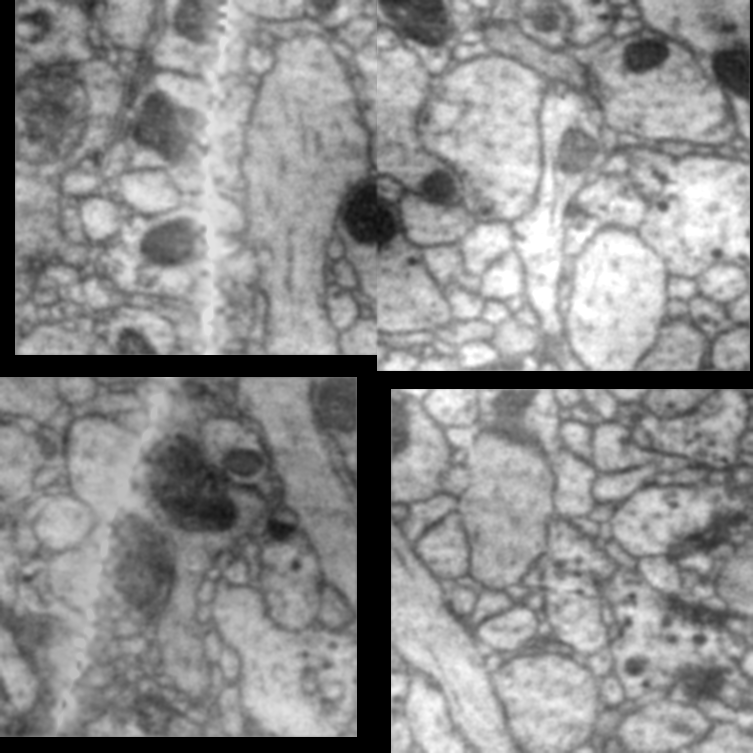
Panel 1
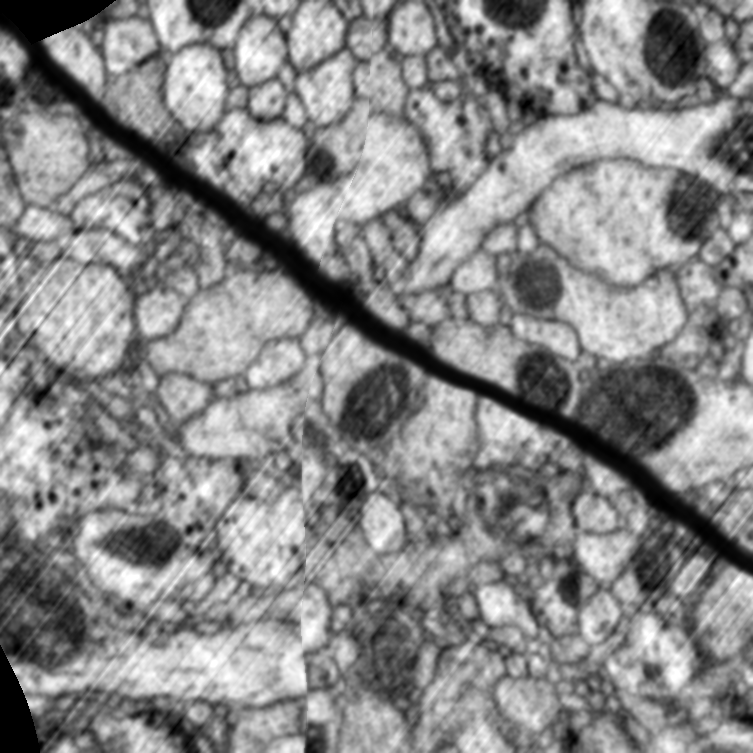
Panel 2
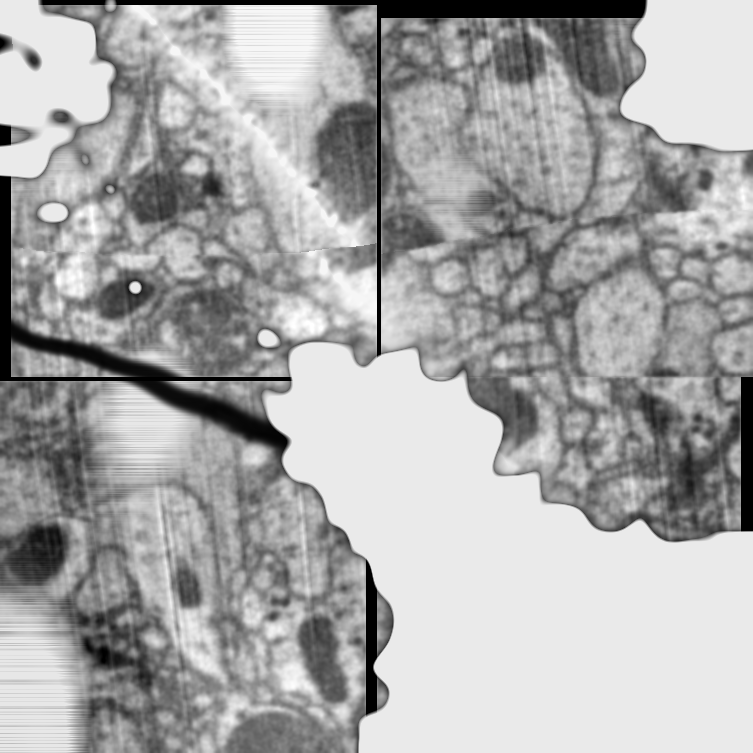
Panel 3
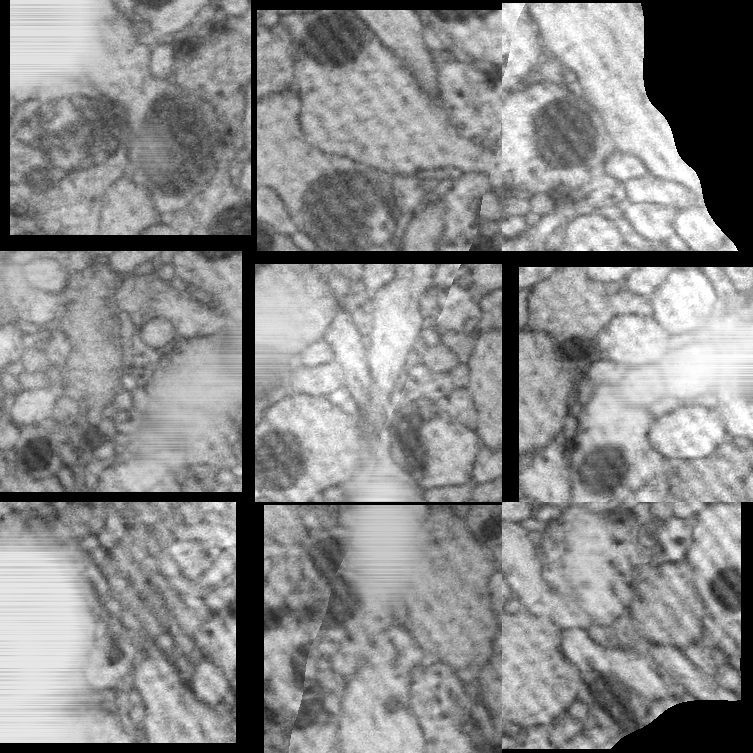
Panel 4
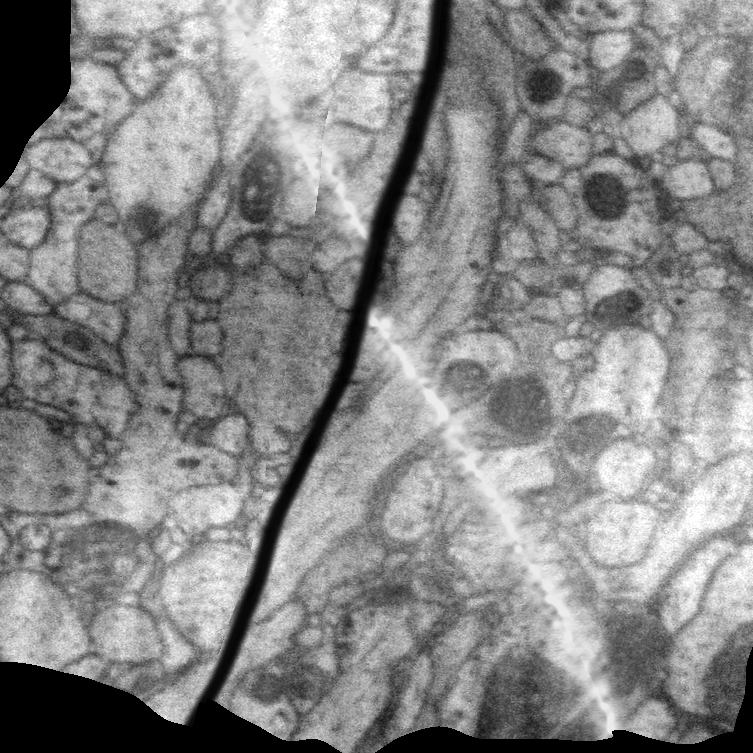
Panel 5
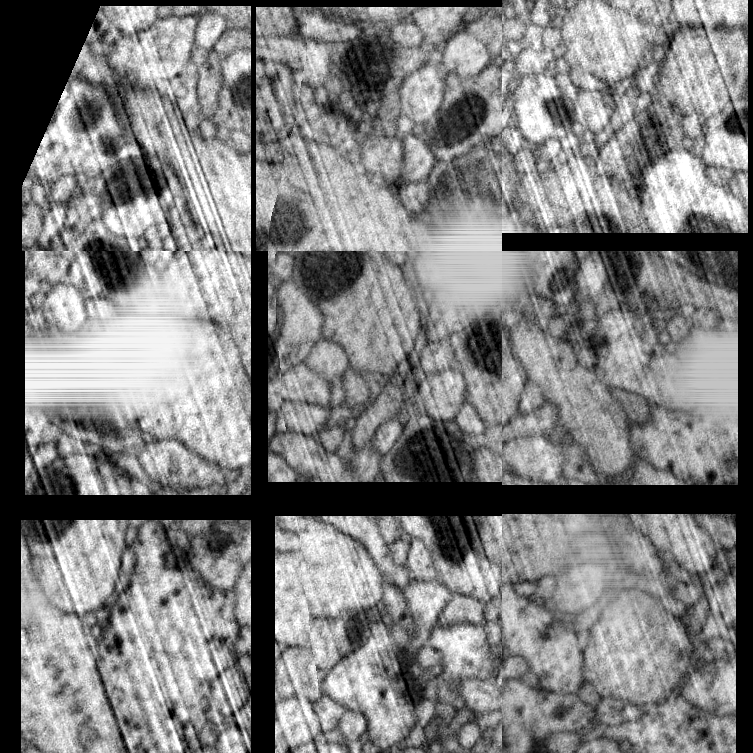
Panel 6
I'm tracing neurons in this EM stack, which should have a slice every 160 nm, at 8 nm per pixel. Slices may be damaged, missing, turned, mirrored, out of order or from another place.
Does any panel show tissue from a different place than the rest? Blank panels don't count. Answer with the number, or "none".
none

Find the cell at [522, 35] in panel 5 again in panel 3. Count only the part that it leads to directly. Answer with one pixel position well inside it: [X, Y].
[225, 139]

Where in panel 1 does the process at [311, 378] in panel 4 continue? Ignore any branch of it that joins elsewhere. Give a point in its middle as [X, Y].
[453, 402]

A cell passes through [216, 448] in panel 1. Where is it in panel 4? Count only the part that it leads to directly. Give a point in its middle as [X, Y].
[138, 477]

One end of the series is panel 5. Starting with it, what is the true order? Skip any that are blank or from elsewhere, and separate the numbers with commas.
5, 1, 6, 3, 2, 4

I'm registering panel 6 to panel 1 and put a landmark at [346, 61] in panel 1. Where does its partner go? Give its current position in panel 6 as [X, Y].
[211, 232]

